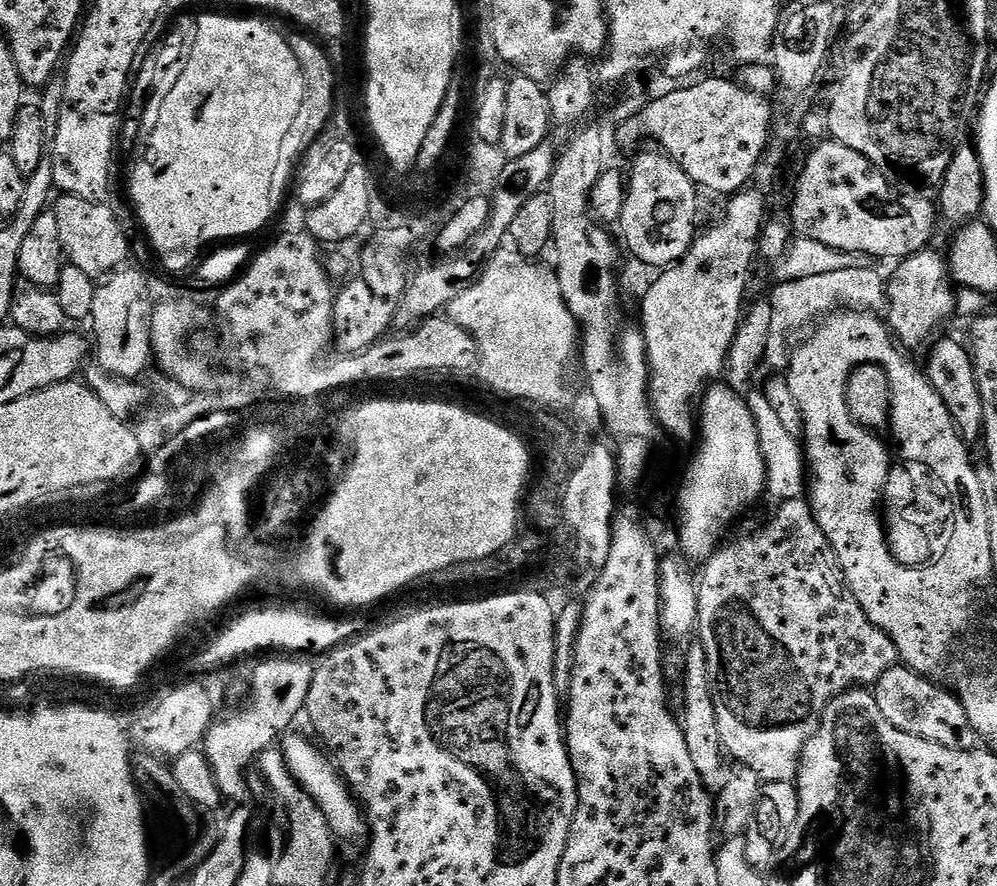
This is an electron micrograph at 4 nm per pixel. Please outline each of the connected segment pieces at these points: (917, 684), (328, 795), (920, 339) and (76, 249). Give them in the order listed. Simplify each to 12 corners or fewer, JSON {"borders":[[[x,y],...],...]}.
{"borders":[[[907,666],[874,685],[890,726],[946,750],[978,737],[959,697]],[[304,736],[284,761],[333,837],[365,839],[365,813],[336,765]],[[943,251],[905,256],[888,280],[886,323],[905,350],[954,312]],[[108,202],[54,204],[67,263],[104,278],[127,261]]]}

